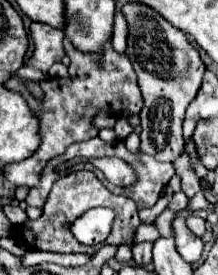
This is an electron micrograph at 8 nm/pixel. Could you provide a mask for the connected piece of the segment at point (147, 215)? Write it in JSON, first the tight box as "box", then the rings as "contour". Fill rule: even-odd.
{"box":[140,191,172,225],"contour":[[[166,191],[166,193],[158,199],[158,203],[156,203],[154,207],[150,207],[150,209],[142,209],[142,211],[140,211],[140,221],[142,221],[144,225],[152,225],[152,223],[156,221],[156,217],[166,209],[170,197],[172,197],[172,193]]]}

